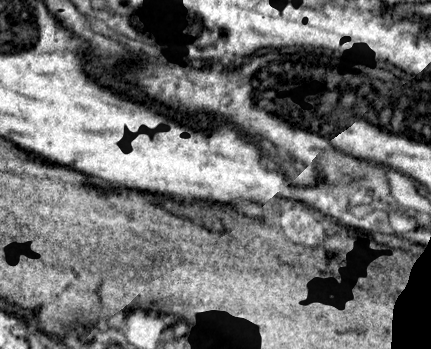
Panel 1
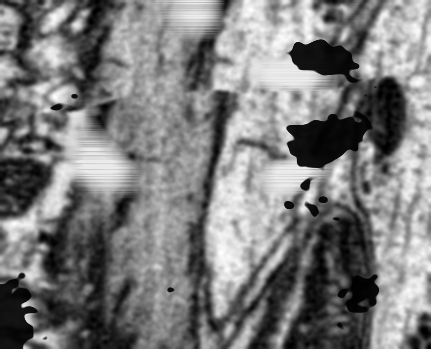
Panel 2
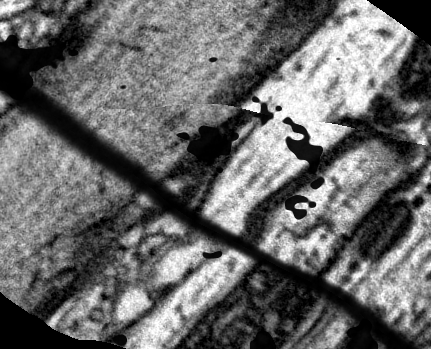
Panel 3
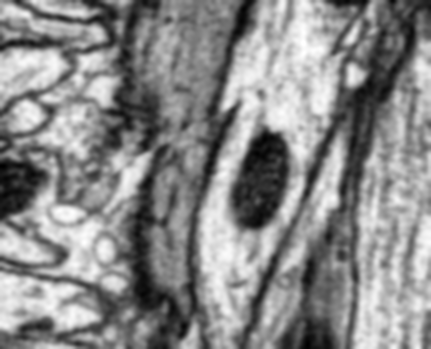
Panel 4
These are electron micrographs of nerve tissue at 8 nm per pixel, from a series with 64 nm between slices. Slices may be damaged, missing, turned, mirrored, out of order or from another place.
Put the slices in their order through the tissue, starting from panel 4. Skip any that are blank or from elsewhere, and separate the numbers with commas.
4, 2, 1, 3

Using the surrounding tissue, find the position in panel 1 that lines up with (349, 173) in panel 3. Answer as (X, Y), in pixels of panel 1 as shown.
(127, 77)

